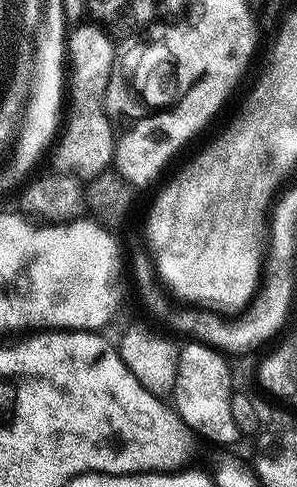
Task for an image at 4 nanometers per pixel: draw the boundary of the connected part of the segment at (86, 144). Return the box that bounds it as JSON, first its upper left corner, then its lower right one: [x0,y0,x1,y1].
[52,26,116,181]

